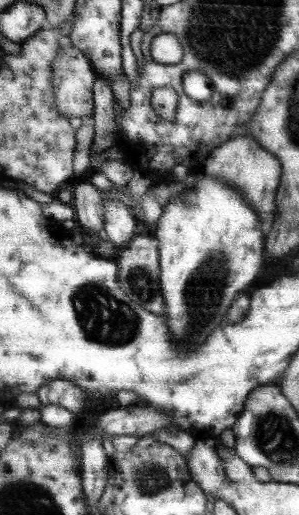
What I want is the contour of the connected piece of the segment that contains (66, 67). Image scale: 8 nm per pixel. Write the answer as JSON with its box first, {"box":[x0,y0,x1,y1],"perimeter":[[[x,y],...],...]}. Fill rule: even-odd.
{"box":[53,40,99,124],"perimeter":[[[67,40],[63,41],[61,50],[53,65],[53,82],[56,93],[56,105],[66,117],[77,116],[84,124],[91,123],[96,104],[94,104],[93,85],[99,75],[93,68],[90,58],[78,48],[71,45]]]}

